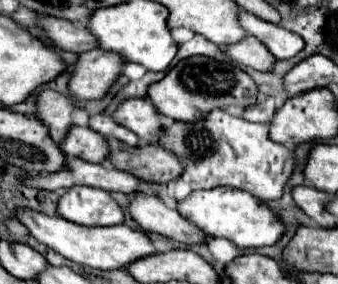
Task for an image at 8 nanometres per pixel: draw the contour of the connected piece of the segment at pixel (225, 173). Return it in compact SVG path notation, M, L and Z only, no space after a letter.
M213 110L207 120L193 124L171 122L171 126L163 130L159 146L175 152L175 156L181 158L185 166L181 178L189 182L193 190L231 186L247 190L265 202L283 196L283 188L297 164L293 150L269 138L269 124L253 124L225 110Z

